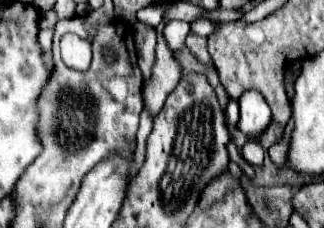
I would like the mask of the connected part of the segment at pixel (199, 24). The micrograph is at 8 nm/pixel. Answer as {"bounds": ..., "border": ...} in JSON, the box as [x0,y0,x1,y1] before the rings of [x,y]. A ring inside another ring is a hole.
{"bounds":[190,19,214,36],"border":[[[199,19],[190,24],[190,32],[199,36],[208,36],[214,31],[214,24],[209,20]]]}

